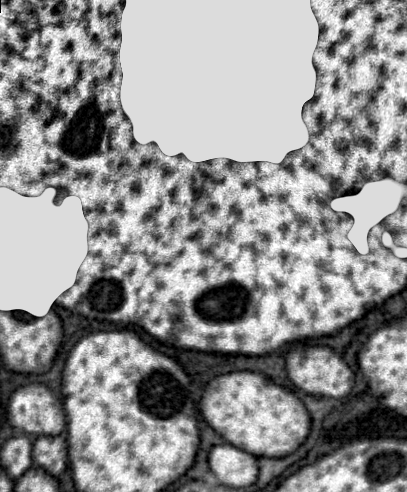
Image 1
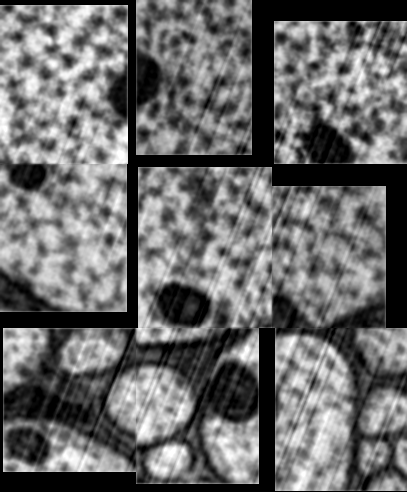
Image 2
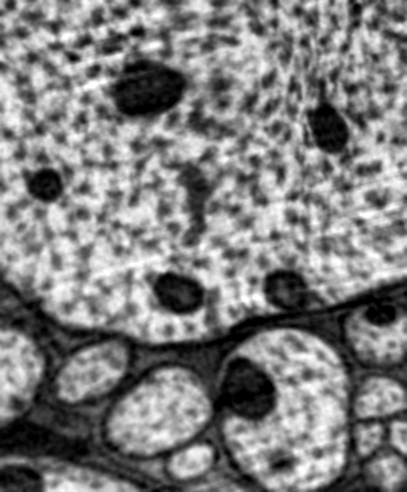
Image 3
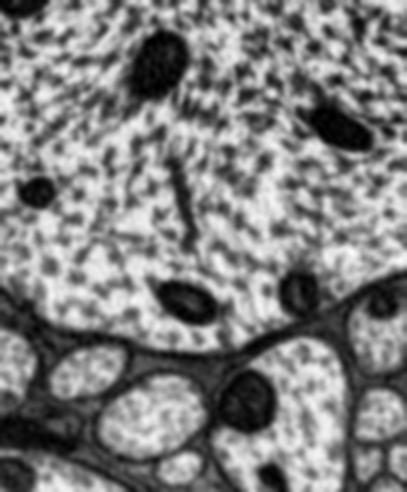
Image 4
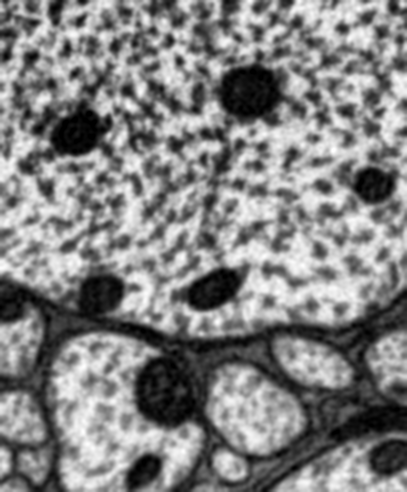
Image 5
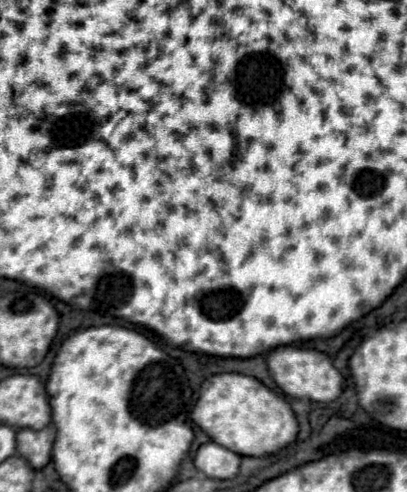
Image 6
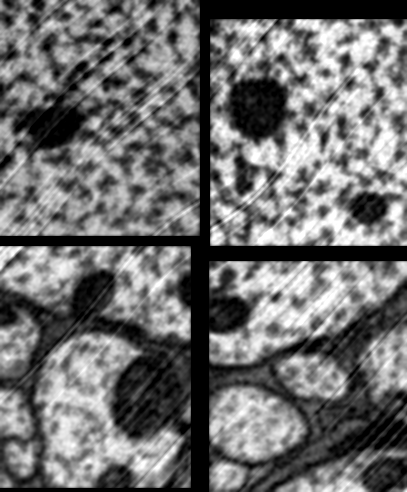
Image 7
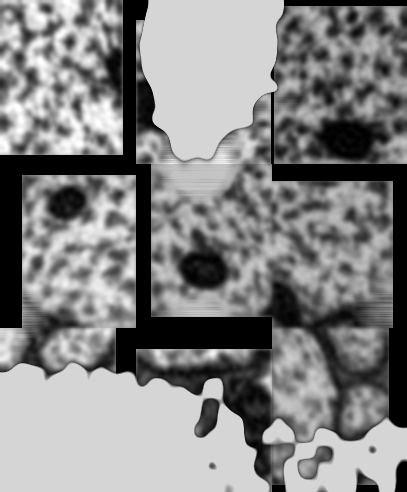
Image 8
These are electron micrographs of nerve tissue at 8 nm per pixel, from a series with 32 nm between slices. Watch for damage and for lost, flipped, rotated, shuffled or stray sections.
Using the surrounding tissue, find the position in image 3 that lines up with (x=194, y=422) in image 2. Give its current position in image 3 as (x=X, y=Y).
(x=214, y=421)

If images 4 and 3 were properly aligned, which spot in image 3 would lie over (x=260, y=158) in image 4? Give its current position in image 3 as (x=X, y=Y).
(x=279, y=171)

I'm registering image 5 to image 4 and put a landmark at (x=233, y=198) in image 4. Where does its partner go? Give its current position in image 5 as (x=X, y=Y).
(x=161, y=215)

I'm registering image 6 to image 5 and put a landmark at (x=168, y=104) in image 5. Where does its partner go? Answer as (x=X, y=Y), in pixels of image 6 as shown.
(x=177, y=101)

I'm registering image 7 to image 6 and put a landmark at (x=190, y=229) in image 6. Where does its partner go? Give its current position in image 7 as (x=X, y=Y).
(x=187, y=217)

